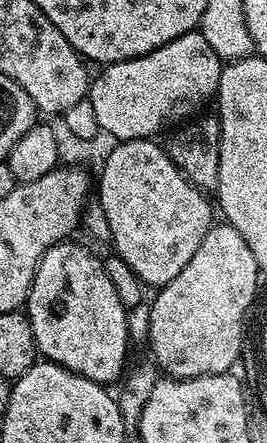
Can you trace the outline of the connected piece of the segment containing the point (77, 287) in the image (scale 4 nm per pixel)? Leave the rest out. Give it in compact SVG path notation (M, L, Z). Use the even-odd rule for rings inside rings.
M73 242L57 243L47 249L37 266L27 300L27 314L35 333L35 345L50 363L58 363L68 371L79 373L102 385L116 384L127 371L125 358L129 355L129 315L120 303L119 294L107 275L104 262L100 258L97 260L83 244Z

